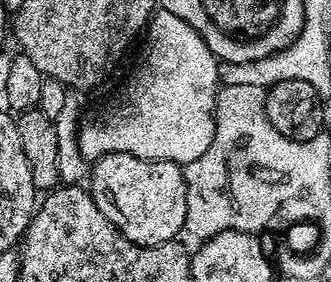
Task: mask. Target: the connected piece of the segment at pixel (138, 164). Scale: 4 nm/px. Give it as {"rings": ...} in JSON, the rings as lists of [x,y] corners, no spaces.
{"rings":[[[111,153],[96,160],[91,194],[95,205],[131,242],[141,247],[172,243],[185,231],[187,185],[182,164]]]}

